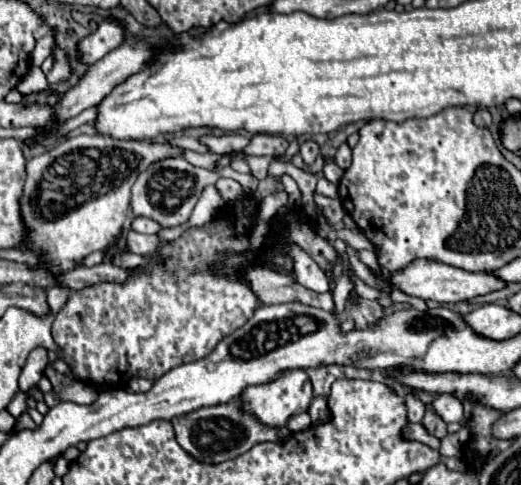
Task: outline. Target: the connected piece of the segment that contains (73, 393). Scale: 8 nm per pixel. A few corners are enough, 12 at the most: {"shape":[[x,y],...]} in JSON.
{"shape":[[45,375],[61,401],[95,403],[97,391],[87,383],[59,375]]}

